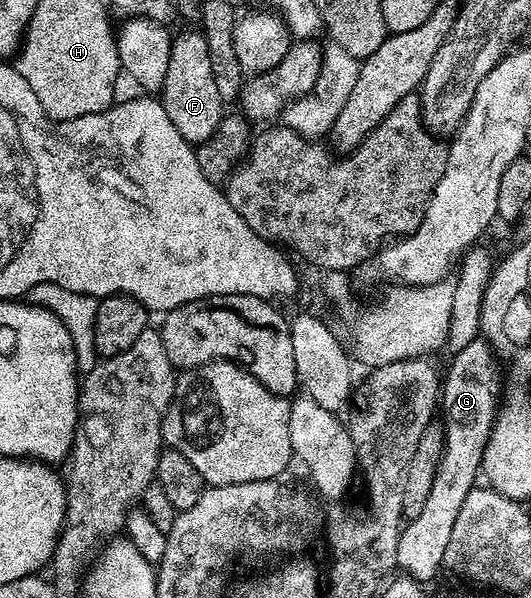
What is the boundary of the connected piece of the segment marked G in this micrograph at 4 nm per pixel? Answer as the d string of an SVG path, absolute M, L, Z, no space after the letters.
M485 339L470 340L450 360L450 373L440 384L440 423L444 429L442 457L428 498L416 518L406 520L396 546L396 565L413 580L427 582L443 571L444 550L464 498L479 483L484 446L492 434L500 403L500 361Z

